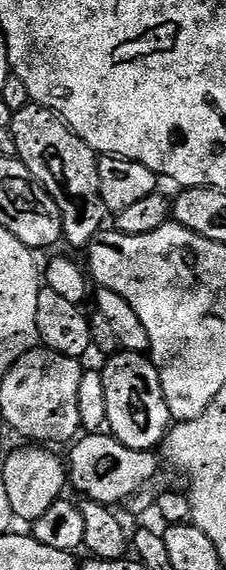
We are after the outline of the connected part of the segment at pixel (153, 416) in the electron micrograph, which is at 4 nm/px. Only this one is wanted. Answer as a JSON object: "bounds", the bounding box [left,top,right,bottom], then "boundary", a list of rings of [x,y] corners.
{"bounds":[101,352,173,451],"boundary":[[[116,352],[104,362],[107,363],[101,366],[101,373],[105,380],[106,429],[112,438],[125,444],[125,448],[154,451],[173,425],[157,368],[150,357],[126,352]]]}

